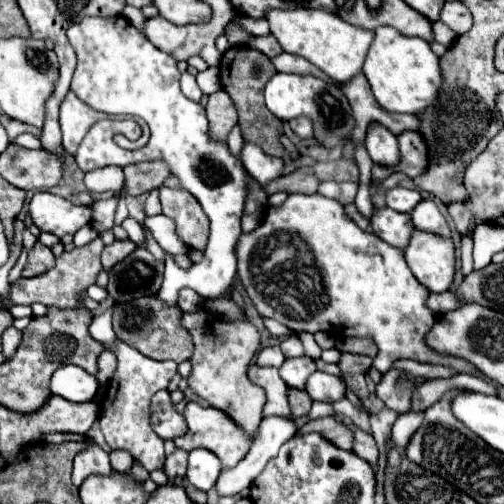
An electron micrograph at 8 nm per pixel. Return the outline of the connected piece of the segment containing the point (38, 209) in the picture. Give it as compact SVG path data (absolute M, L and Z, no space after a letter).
M36 192L32 196L30 214L42 232L52 232L58 238L74 234L78 228L92 222L92 208L76 206L70 200L50 192Z

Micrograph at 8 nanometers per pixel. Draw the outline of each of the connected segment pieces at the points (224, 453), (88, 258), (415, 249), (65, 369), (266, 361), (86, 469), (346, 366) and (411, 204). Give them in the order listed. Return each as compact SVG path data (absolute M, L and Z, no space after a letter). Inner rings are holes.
M188 402L184 418L188 422L188 432L174 440L178 448L182 448L186 452L190 452L194 448L206 448L206 450L214 452L220 458L222 468L236 466L248 454L250 444L252 444L250 434L242 426L238 426L226 412L222 412L218 408L202 408L196 402Z
M100 236L82 246L82 248L74 248L74 250L64 251L56 260L56 266L52 270L48 270L46 274L34 276L34 278L20 278L18 282L12 284L12 302L14 304L32 304L32 302L40 302L44 306L58 306L58 308L76 308L76 296L78 292L86 290L90 284L96 282L96 274L103 269L101 264L101 252L105 244Z
M414 230L404 250L406 262L416 280L430 292L446 292L456 272L456 250L452 240Z
M66 364L54 372L50 390L56 396L62 396L72 402L90 402L98 392L98 380L84 368L76 364Z
M268 346L268 348L264 348L256 356L256 364L258 366L274 366L274 368L280 368L282 362L284 362L284 354L280 352L278 346Z
M86 438L86 442L88 442L88 448L78 452L74 458L72 482L76 486L80 486L84 478L88 478L90 474L108 474L112 470L108 454L92 438Z
M348 352L340 354L338 368L342 372L342 378L344 378L346 386L358 398L366 398L370 394L366 388L366 380L364 380L370 366L372 366L372 358L368 358L368 356L358 356L358 354L348 354Z
M396 186L386 194L388 208L392 208L396 212L412 212L412 208L416 208L422 200L424 198L418 190L408 190L402 186Z

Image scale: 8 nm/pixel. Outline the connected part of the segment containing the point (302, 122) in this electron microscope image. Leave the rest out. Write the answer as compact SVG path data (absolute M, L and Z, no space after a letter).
M300 116L296 120L290 120L288 124L296 132L296 136L300 136L300 138L312 138L312 122L308 118Z

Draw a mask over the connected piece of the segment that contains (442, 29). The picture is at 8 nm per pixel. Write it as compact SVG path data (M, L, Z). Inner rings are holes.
M438 20L438 22L434 22L434 38L436 38L436 42L450 46L456 40L456 32Z

